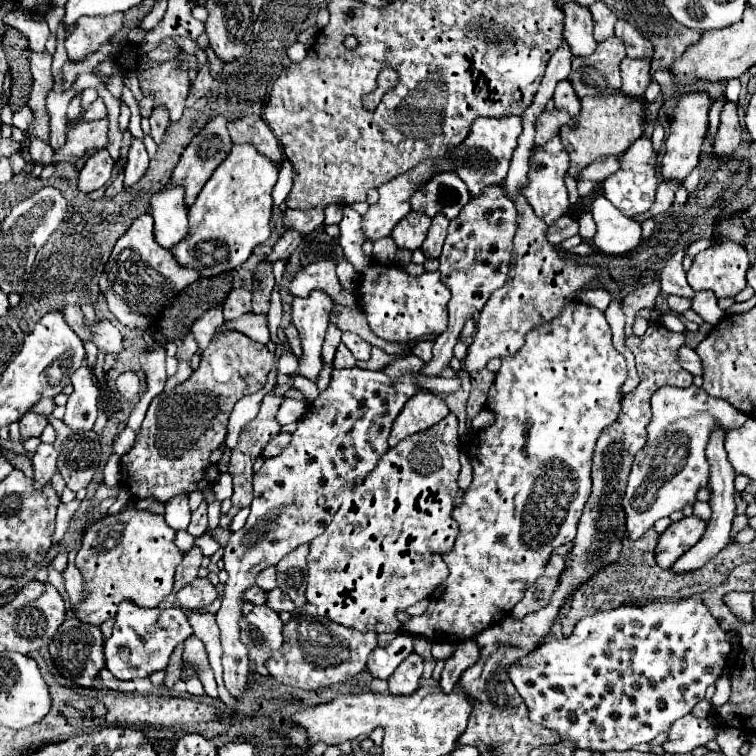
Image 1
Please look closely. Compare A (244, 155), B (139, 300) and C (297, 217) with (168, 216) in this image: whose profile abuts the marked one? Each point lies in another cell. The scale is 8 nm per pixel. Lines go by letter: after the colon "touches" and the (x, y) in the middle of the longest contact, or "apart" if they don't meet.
A: touches (187, 231)
B: touches (153, 235)
C: apart

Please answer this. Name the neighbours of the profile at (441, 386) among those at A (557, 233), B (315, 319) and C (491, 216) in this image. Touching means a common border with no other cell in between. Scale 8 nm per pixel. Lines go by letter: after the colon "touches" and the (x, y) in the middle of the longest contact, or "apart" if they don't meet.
A: apart
B: apart
C: touches (435, 375)

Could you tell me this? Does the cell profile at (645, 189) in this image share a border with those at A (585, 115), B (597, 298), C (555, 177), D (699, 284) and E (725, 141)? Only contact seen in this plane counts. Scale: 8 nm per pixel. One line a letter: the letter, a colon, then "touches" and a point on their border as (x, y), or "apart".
A: touches (632, 144)
B: apart
C: apart
D: apart
E: apart

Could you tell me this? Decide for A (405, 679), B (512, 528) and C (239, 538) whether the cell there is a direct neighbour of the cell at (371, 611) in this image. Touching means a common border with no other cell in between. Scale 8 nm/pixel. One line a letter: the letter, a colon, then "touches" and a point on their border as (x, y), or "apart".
A: apart
B: touches (446, 552)
C: touches (327, 525)

